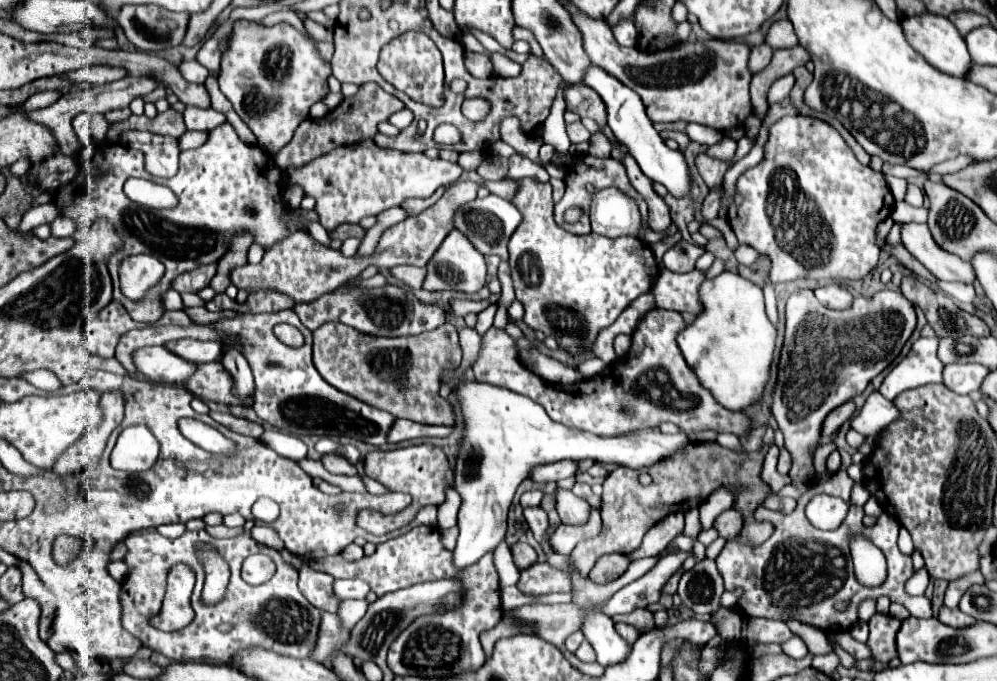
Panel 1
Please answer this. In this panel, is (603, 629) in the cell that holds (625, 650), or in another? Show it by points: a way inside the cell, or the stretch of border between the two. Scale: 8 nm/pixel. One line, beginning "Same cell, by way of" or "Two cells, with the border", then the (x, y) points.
Same cell, by way of (607, 648)

